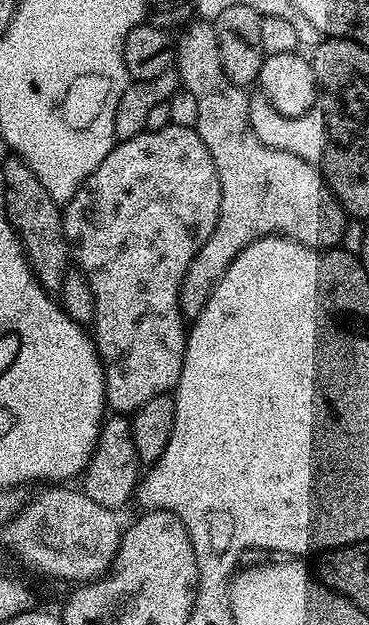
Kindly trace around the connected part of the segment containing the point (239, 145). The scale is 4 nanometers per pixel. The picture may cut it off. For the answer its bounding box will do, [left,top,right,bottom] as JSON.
[175,19,347,319]

